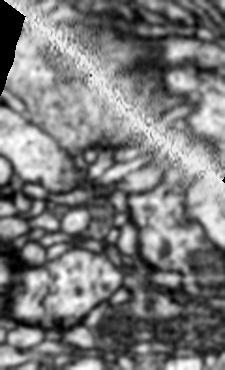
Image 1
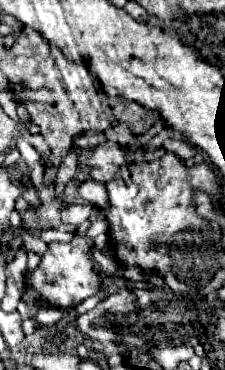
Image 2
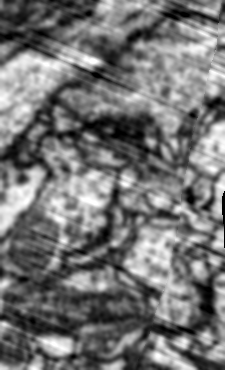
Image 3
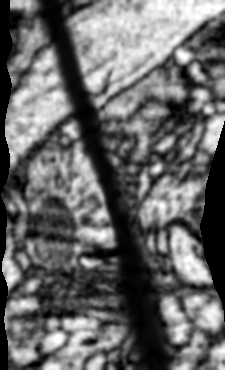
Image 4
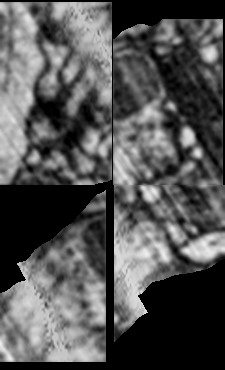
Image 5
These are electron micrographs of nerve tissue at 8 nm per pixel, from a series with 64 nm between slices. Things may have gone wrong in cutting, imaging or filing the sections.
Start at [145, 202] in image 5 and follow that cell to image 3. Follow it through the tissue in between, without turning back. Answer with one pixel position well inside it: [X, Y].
[160, 201]

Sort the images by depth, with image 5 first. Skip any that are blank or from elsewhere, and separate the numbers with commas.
5, 4, 2, 3, 1

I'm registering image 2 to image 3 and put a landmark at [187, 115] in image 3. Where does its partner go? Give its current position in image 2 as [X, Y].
[41, 130]

